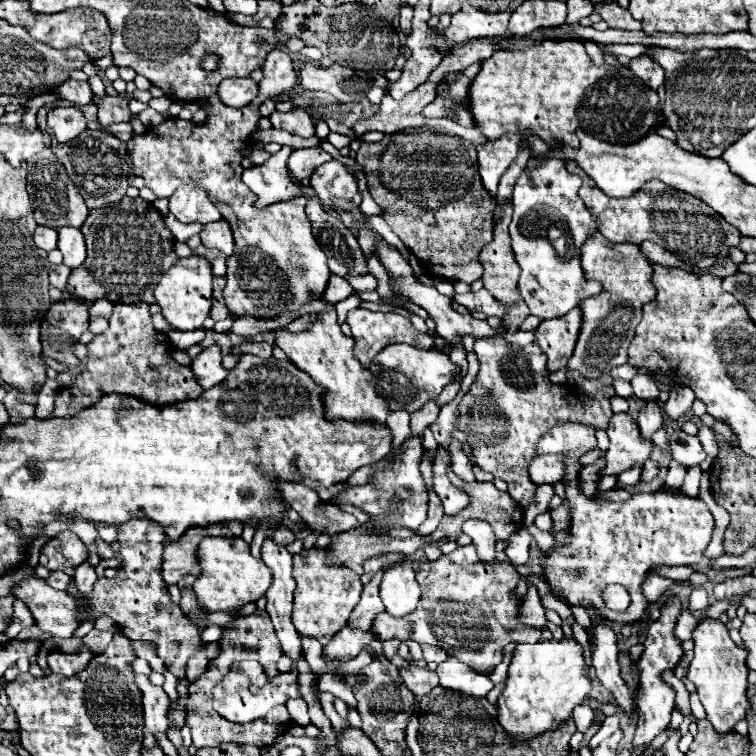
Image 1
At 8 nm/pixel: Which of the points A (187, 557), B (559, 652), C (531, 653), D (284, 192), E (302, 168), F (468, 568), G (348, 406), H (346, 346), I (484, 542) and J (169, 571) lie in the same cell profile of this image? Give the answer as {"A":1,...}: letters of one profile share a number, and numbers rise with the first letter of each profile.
{"A":1,"B":2,"C":2,"D":3,"E":4,"F":5,"G":6,"H":6,"I":7,"J":1}

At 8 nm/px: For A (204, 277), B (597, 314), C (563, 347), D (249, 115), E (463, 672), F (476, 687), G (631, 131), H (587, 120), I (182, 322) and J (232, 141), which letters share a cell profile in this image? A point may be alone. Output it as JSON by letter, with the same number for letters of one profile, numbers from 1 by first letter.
{"A":1,"B":2,"C":3,"D":4,"E":5,"F":5,"G":6,"H":6,"I":1,"J":4}

